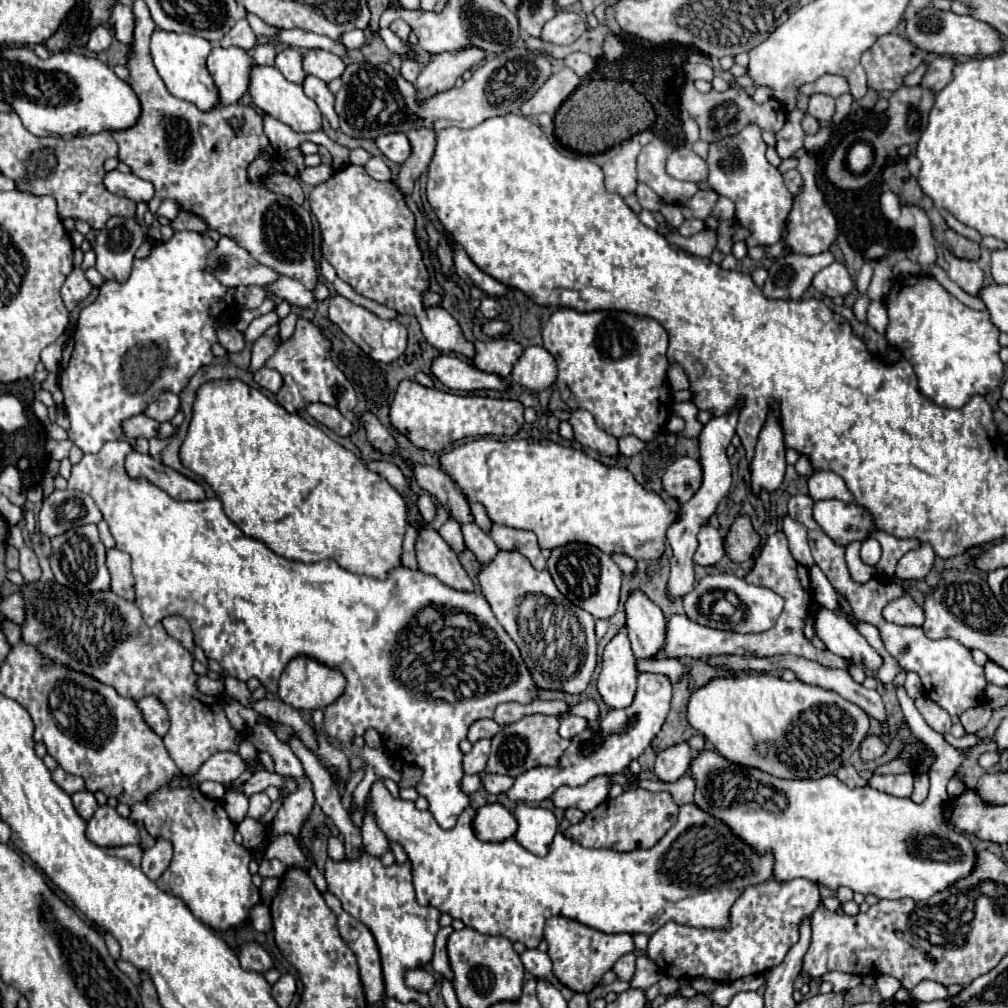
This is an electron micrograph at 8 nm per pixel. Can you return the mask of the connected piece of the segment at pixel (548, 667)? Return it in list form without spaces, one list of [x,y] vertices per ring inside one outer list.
[[[498,552],[498,556],[482,568],[480,588],[494,616],[520,648],[534,684],[540,690],[582,694],[598,660],[592,614],[572,606],[556,590],[548,570],[534,570],[518,552]]]

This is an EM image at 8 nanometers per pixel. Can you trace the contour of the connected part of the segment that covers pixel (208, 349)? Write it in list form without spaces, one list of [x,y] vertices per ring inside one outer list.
[[[182,230],[182,232],[174,232],[174,236],[168,240],[168,242],[158,242],[152,246],[150,254],[146,258],[136,258],[134,260],[134,266],[132,266],[132,274],[126,282],[104,282],[104,286],[100,288],[100,294],[96,296],[96,300],[88,306],[84,306],[80,310],[80,318],[78,318],[78,326],[76,326],[76,332],[74,336],[70,338],[70,342],[66,344],[64,348],[64,356],[62,356],[62,362],[60,362],[60,388],[64,392],[64,406],[66,406],[66,412],[68,412],[68,418],[70,418],[70,430],[68,430],[68,438],[82,448],[82,452],[98,452],[102,448],[104,442],[108,440],[118,440],[124,436],[124,428],[122,428],[122,422],[136,416],[136,414],[142,414],[148,404],[156,402],[160,394],[172,390],[172,392],[182,392],[184,386],[188,384],[188,378],[192,378],[202,366],[210,364],[214,360],[214,354],[212,354],[212,346],[218,342],[218,334],[216,334],[216,326],[214,326],[214,320],[220,320],[222,323],[226,323],[226,312],[228,312],[228,320],[230,318],[238,318],[238,304],[236,304],[236,288],[228,288],[224,284],[220,284],[220,280],[210,274],[206,270],[206,258],[208,254],[216,248],[216,242],[212,238],[208,238],[206,234],[200,234],[200,232],[190,232],[190,230]]]

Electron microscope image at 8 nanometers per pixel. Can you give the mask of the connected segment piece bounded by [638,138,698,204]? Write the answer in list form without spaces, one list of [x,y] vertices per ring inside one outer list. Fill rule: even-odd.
[[[654,138],[638,156],[638,178],[648,184],[666,204],[684,204],[698,192],[698,186],[694,182],[670,178],[666,174],[666,158],[668,146],[660,138]]]

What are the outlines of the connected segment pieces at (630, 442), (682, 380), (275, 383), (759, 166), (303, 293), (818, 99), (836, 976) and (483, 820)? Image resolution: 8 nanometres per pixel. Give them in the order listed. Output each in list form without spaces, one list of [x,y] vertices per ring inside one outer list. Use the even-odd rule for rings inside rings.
[[[624,436],[618,440],[618,446],[620,446],[620,454],[634,456],[634,454],[640,454],[640,450],[644,450],[646,444],[636,436]]]
[[[676,364],[668,368],[668,380],[670,380],[670,388],[678,388],[678,390],[688,388],[688,378],[686,378],[684,370]]]
[[[260,368],[258,372],[254,372],[254,382],[258,382],[262,388],[270,390],[272,394],[276,394],[282,386],[282,378],[276,370],[270,370],[270,368]]]
[[[756,122],[746,124],[736,136],[728,136],[724,140],[716,140],[710,142],[710,150],[708,150],[708,184],[712,190],[716,190],[720,196],[730,198],[736,204],[736,218],[740,220],[740,224],[748,226],[752,230],[752,236],[746,238],[748,246],[756,246],[756,244],[774,244],[780,238],[780,228],[784,218],[788,216],[788,212],[792,210],[792,202],[794,196],[788,192],[788,188],[784,186],[782,174],[778,168],[774,168],[768,160],[766,160],[766,142],[762,140],[762,128]]]
[[[280,276],[272,286],[266,286],[266,290],[270,294],[274,294],[276,298],[288,300],[294,306],[302,306],[308,308],[314,302],[314,294],[310,290],[306,290],[298,280],[288,278],[288,276]]]
[[[814,94],[808,102],[808,110],[810,116],[814,116],[816,120],[830,120],[834,114],[834,98],[826,96],[826,94]]]
[[[828,972],[826,976],[820,978],[820,983],[828,981],[832,982],[834,990],[840,992],[840,990],[850,990],[852,986],[860,984],[860,978],[854,976],[854,974],[842,974],[842,972]]]
[[[486,804],[478,808],[472,826],[476,836],[484,842],[502,842],[506,838],[512,838],[518,830],[514,814],[502,804]]]

